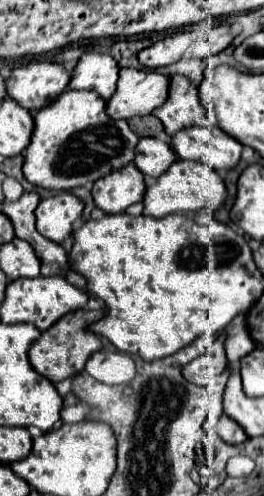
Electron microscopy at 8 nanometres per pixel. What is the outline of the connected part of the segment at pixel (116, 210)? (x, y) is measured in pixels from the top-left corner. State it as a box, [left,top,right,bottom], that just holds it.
[92,164,144,214]

